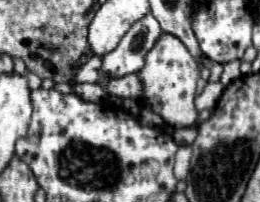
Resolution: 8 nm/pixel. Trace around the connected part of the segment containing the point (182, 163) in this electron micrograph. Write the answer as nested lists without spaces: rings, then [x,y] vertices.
[[[182,145],[176,153],[176,163],[174,163],[174,175],[176,179],[186,179],[188,169],[190,169],[190,157],[192,157],[192,147]]]

